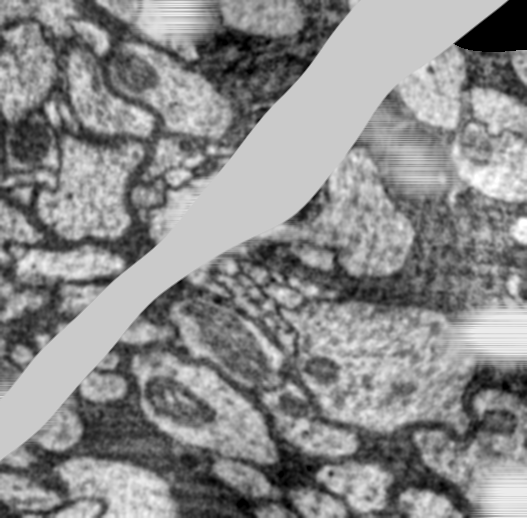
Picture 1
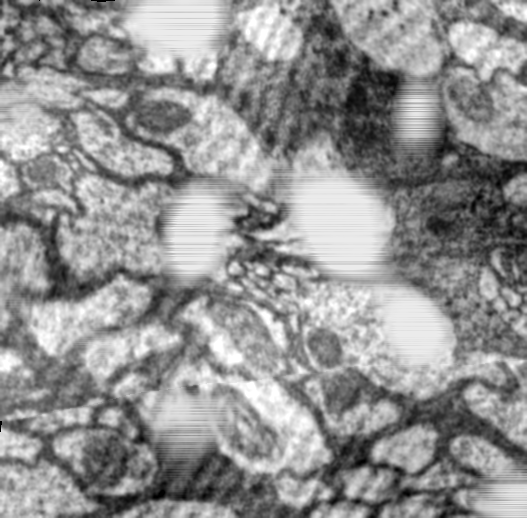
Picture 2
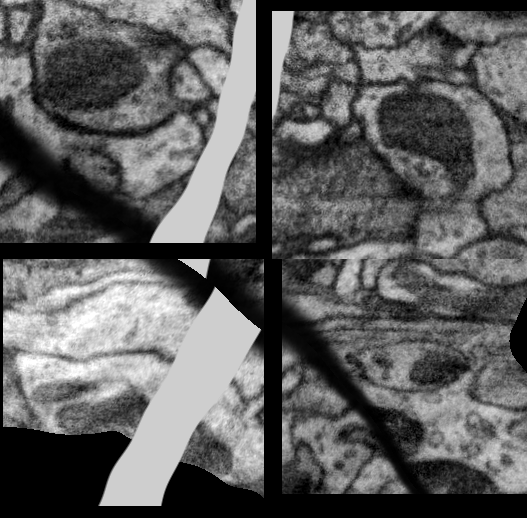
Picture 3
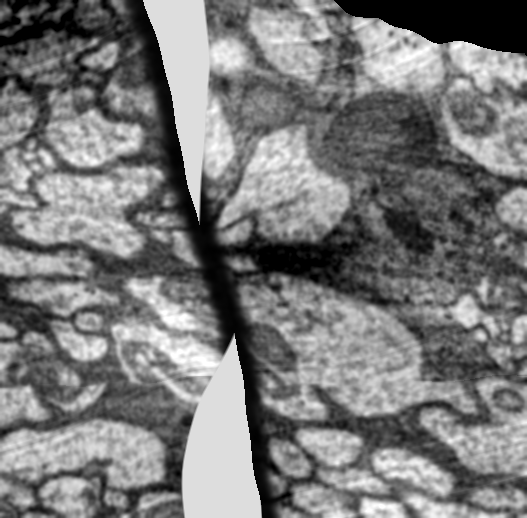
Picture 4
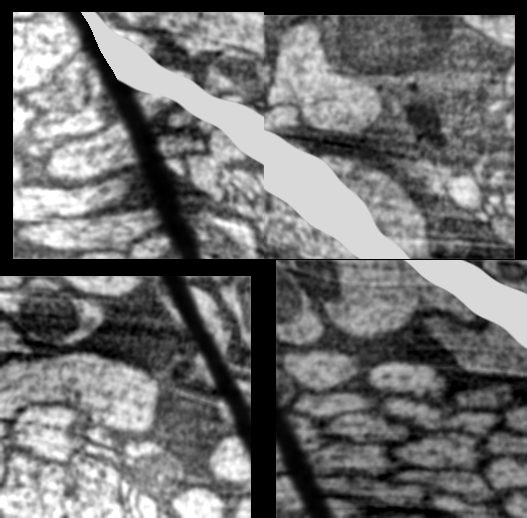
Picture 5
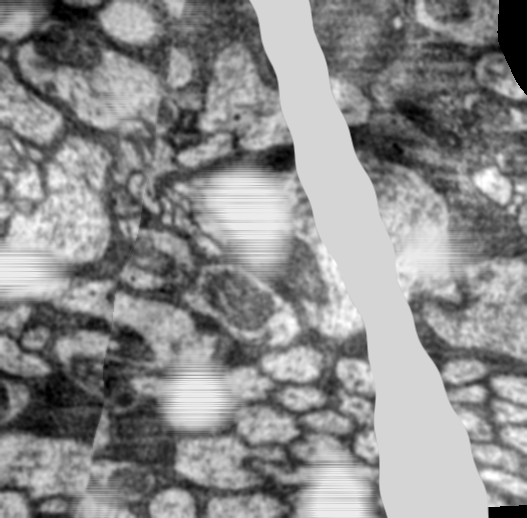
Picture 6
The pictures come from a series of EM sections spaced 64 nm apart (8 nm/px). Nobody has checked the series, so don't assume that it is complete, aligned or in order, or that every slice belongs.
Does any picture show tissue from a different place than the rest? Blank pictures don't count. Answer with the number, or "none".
3

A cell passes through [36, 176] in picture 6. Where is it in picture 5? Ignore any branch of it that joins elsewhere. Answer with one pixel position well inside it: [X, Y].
[85, 122]

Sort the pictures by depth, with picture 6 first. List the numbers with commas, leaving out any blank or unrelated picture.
6, 5, 4, 2, 1

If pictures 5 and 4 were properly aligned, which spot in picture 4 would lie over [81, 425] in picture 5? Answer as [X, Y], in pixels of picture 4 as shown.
[90, 490]

